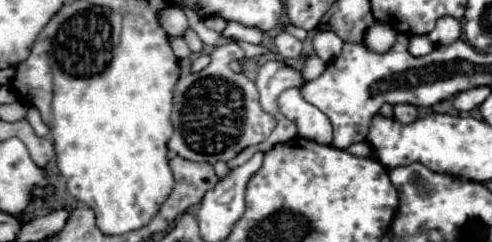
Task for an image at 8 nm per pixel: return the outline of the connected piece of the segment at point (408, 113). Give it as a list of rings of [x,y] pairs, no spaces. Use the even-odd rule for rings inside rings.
[[[394,105],[394,117],[400,123],[408,125],[408,123],[416,121],[416,107],[414,105]]]

